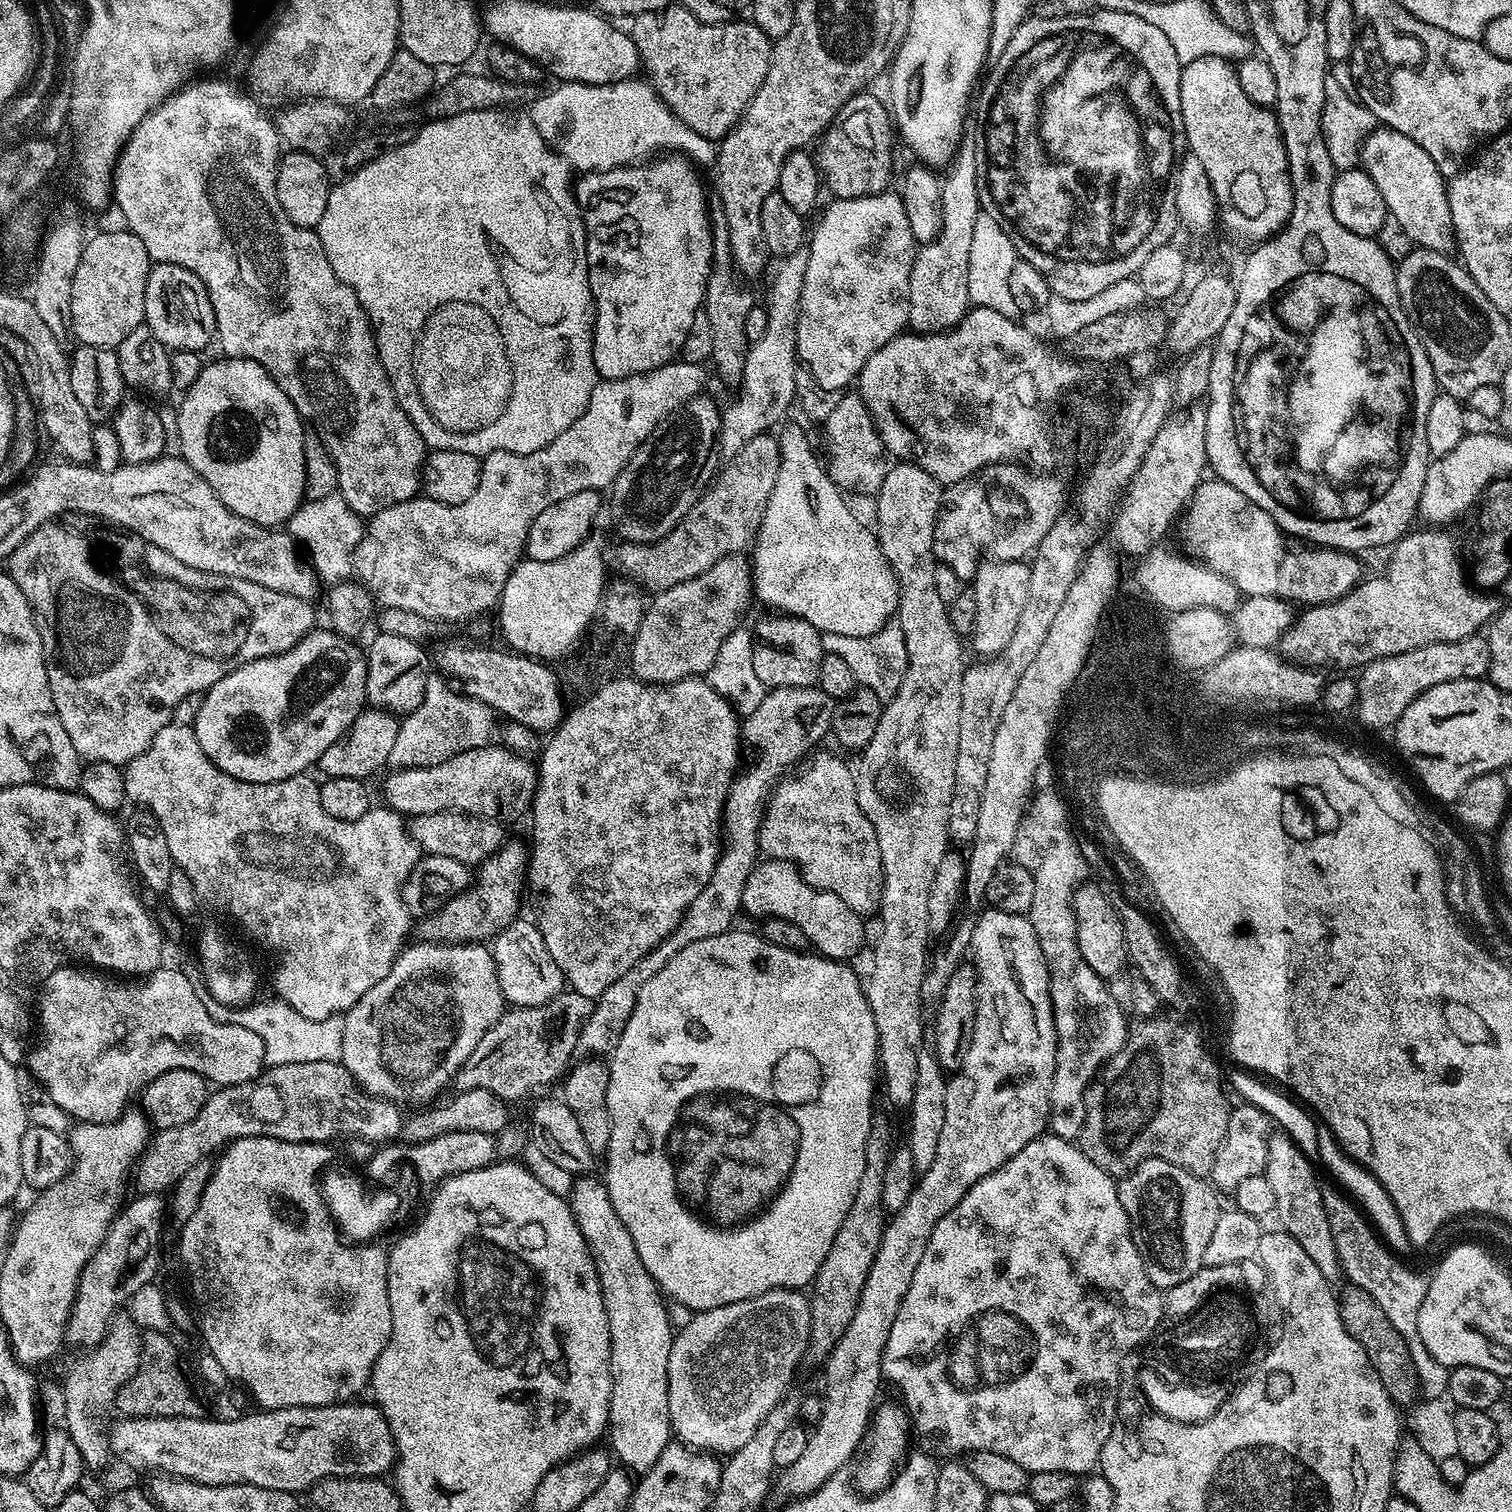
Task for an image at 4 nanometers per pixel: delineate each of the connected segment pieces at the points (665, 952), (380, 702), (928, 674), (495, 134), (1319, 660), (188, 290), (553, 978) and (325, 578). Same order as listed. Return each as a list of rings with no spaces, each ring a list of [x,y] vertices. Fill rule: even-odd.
[[[782,686],[767,689],[758,710],[743,717],[743,743],[747,747],[749,744],[760,757],[743,765],[742,771],[733,779],[732,787],[728,790],[722,817],[722,851],[716,859],[714,874],[710,874],[710,882],[702,886],[702,894],[690,902],[675,930],[658,946],[654,946],[650,954],[634,962],[634,966],[630,966],[630,970],[626,970],[618,982],[610,982],[610,986],[606,986],[606,990],[596,997],[592,1013],[584,1021],[577,1042],[576,1052],[581,1057],[604,1058],[612,1053],[618,1046],[618,1038],[622,1038],[622,1030],[626,1030],[626,1022],[630,1022],[630,1014],[634,1014],[642,986],[646,986],[646,982],[650,982],[650,978],[654,978],[654,974],[658,974],[658,970],[662,970],[686,946],[704,938],[722,935],[733,927],[732,919],[741,915],[744,906],[746,882],[758,863],[760,822],[770,789],[785,775],[784,768],[791,769],[801,757],[819,745],[816,743],[824,735],[827,737],[831,733],[836,705],[837,701],[832,700],[830,694],[818,686]]]
[[[382,631],[375,633],[369,644],[366,644],[366,659],[368,669],[366,670],[366,700],[373,708],[382,708],[385,712],[393,714],[407,714],[415,710],[422,702],[426,694],[426,682],[430,675],[430,656],[424,653],[423,643],[410,638],[398,638],[398,634],[386,634]]]
[[[896,462],[891,465],[882,482],[879,492],[875,493],[876,500],[876,524],[874,531],[876,541],[880,544],[882,554],[886,562],[891,566],[892,572],[896,576],[896,587],[898,589],[898,623],[902,634],[906,638],[906,654],[908,655],[908,669],[902,678],[902,686],[898,686],[896,695],[887,701],[882,714],[882,722],[878,722],[878,730],[874,730],[874,738],[859,753],[860,768],[855,769],[856,773],[856,793],[858,794],[858,806],[862,806],[862,814],[870,818],[870,826],[874,826],[874,834],[878,834],[878,850],[882,854],[882,870],[884,871],[884,889],[880,899],[880,910],[878,915],[882,918],[882,926],[878,929],[880,936],[876,940],[876,945],[872,948],[872,973],[866,976],[866,995],[868,1005],[874,1014],[874,1022],[878,1026],[880,1035],[880,1054],[878,1057],[879,1067],[882,1069],[882,1088],[888,1091],[888,1096],[892,1100],[904,1100],[910,1102],[914,1098],[914,1078],[918,1070],[918,1058],[920,1053],[925,1051],[924,1044],[924,1008],[926,1002],[921,998],[922,978],[928,970],[930,963],[930,951],[928,952],[928,936],[930,929],[928,926],[928,915],[930,914],[930,886],[934,886],[934,874],[938,874],[938,866],[942,858],[950,851],[950,837],[948,835],[948,819],[950,818],[950,802],[952,801],[952,791],[954,790],[954,762],[958,758],[958,718],[962,714],[962,678],[966,667],[964,660],[964,648],[962,638],[950,626],[948,617],[948,605],[946,597],[940,593],[936,585],[936,570],[938,561],[936,555],[932,553],[932,543],[934,542],[934,526],[936,519],[942,507],[942,496],[940,500],[942,486],[926,470],[922,470],[916,464],[907,462]]]
[[[478,110],[478,111],[477,111],[477,112],[471,112],[471,113],[470,113],[470,114],[454,114],[454,115],[453,115],[453,116],[442,116],[442,117],[440,117],[440,119],[438,119],[438,120],[428,120],[428,121],[427,121],[427,122],[424,122],[424,125],[422,125],[422,126],[421,126],[421,125],[419,125],[419,127],[417,127],[417,128],[416,128],[416,133],[415,133],[415,134],[414,134],[414,138],[410,138],[410,142],[406,142],[406,143],[405,143],[405,144],[403,144],[403,145],[402,145],[402,146],[398,146],[398,147],[397,147],[397,148],[391,148],[391,150],[389,150],[389,151],[388,151],[388,152],[382,152],[382,153],[380,153],[380,156],[379,156],[379,157],[378,157],[378,158],[374,158],[374,159],[373,159],[373,160],[372,160],[372,161],[371,161],[371,162],[369,162],[369,164],[366,164],[366,165],[362,165],[362,167],[360,167],[360,168],[357,168],[357,169],[355,169],[355,170],[352,170],[352,171],[349,171],[349,172],[348,172],[348,173],[347,173],[347,175],[346,175],[346,176],[348,176],[348,177],[346,177],[346,178],[345,178],[345,180],[344,180],[344,184],[338,184],[338,182],[336,182],[336,183],[333,183],[333,184],[332,184],[332,193],[331,193],[331,194],[330,194],[330,198],[329,198],[329,199],[328,199],[328,201],[327,201],[327,202],[326,202],[326,214],[322,214],[322,222],[321,222],[321,223],[320,223],[320,227],[319,227],[319,229],[318,229],[318,235],[319,235],[319,238],[320,238],[320,241],[321,241],[321,242],[322,242],[322,246],[323,246],[323,247],[324,247],[324,249],[325,249],[325,250],[326,250],[326,258],[330,258],[330,266],[334,266],[334,274],[335,274],[335,275],[336,275],[336,276],[337,276],[337,277],[338,277],[338,278],[342,278],[342,282],[346,282],[346,283],[347,283],[347,284],[349,284],[349,285],[350,285],[350,286],[351,286],[351,287],[352,287],[352,289],[353,289],[353,290],[354,290],[354,294],[355,294],[355,295],[356,295],[356,297],[357,297],[357,298],[358,298],[358,302],[359,302],[359,303],[360,303],[360,304],[361,304],[361,305],[362,305],[362,306],[363,306],[363,307],[364,307],[364,313],[365,313],[365,314],[366,314],[366,315],[368,315],[368,323],[369,323],[369,324],[371,324],[371,326],[372,326],[372,333],[373,333],[373,334],[375,334],[375,336],[376,336],[376,349],[377,349],[377,350],[378,350],[378,354],[379,354],[379,355],[380,355],[380,361],[381,361],[381,362],[382,362],[382,366],[383,366],[383,367],[384,367],[384,369],[385,369],[385,370],[386,370],[386,374],[387,374],[387,375],[388,375],[388,381],[389,381],[389,382],[390,382],[390,386],[391,386],[391,387],[392,387],[392,389],[393,389],[393,390],[394,390],[394,394],[395,394],[395,395],[396,395],[396,400],[397,400],[397,401],[398,401],[398,403],[399,403],[399,404],[400,404],[400,405],[401,405],[401,406],[402,406],[402,410],[403,410],[403,411],[404,411],[404,413],[406,413],[406,414],[407,414],[407,415],[408,415],[408,417],[409,417],[409,418],[410,418],[410,422],[411,422],[411,423],[412,423],[412,425],[413,425],[413,426],[415,426],[415,427],[416,427],[416,429],[417,429],[417,430],[418,430],[418,434],[419,434],[419,435],[420,435],[420,437],[422,437],[422,438],[423,438],[423,439],[424,439],[424,442],[425,442],[425,445],[427,445],[427,447],[428,447],[428,448],[429,448],[429,449],[432,449],[432,450],[435,450],[435,449],[437,449],[437,448],[441,448],[441,449],[442,449],[442,450],[458,450],[458,451],[459,451],[459,452],[461,452],[461,453],[462,453],[462,454],[470,454],[470,455],[471,455],[471,456],[479,456],[479,457],[481,457],[481,458],[483,458],[483,457],[485,457],[485,456],[488,456],[488,455],[489,455],[489,454],[491,454],[491,452],[513,452],[513,453],[514,453],[514,454],[534,454],[534,450],[542,450],[542,446],[550,446],[550,442],[554,442],[554,438],[558,438],[558,434],[562,434],[562,430],[570,430],[570,426],[574,426],[574,422],[575,422],[575,421],[576,421],[576,420],[577,420],[577,418],[578,418],[578,417],[579,417],[579,416],[580,416],[580,415],[582,415],[582,413],[583,413],[583,412],[584,412],[584,411],[585,411],[585,410],[586,410],[586,406],[587,406],[587,405],[588,405],[588,403],[589,403],[589,402],[590,402],[590,394],[591,394],[591,393],[592,393],[592,391],[593,391],[593,390],[594,390],[594,386],[595,386],[595,385],[596,385],[596,383],[598,383],[598,377],[597,377],[597,374],[596,374],[596,367],[595,367],[595,366],[594,366],[594,358],[593,358],[593,357],[592,357],[592,322],[593,322],[593,319],[594,319],[594,305],[593,305],[593,302],[592,302],[592,291],[591,291],[591,290],[590,290],[590,282],[589,282],[589,281],[588,281],[588,263],[587,263],[587,262],[586,262],[586,242],[587,242],[587,241],[588,241],[588,237],[587,237],[587,236],[585,236],[585,234],[584,234],[584,217],[583,217],[583,216],[581,216],[581,215],[580,215],[580,208],[579,208],[579,206],[578,206],[578,205],[576,205],[576,198],[575,198],[575,195],[574,195],[574,172],[573,172],[573,169],[572,169],[572,168],[571,168],[571,167],[569,167],[569,165],[568,165],[568,163],[567,163],[567,161],[565,161],[565,160],[564,160],[564,159],[563,159],[563,157],[561,157],[561,156],[560,156],[560,153],[559,153],[559,152],[557,152],[557,151],[556,151],[556,150],[555,150],[555,148],[554,148],[554,147],[553,147],[553,146],[552,146],[552,145],[551,145],[551,144],[548,144],[548,143],[547,143],[547,142],[546,142],[546,141],[544,141],[544,140],[543,140],[543,139],[542,139],[542,137],[540,137],[540,136],[538,136],[538,135],[536,135],[536,133],[535,133],[535,132],[534,132],[534,131],[532,131],[532,130],[528,130],[528,131],[526,131],[526,132],[527,132],[527,133],[526,133],[526,134],[525,134],[525,136],[524,136],[524,140],[519,140],[519,136],[520,136],[520,128],[519,128],[519,126],[518,126],[518,125],[516,125],[516,124],[515,124],[515,122],[514,122],[514,121],[512,121],[512,120],[511,120],[511,118],[510,118],[510,117],[508,117],[508,115],[509,115],[509,113],[508,113],[508,112],[507,112],[507,111],[504,111],[504,110]]]
[[[1424,526],[1421,532],[1417,530],[1409,531],[1407,534],[1400,537],[1391,549],[1392,557],[1388,560],[1388,569],[1381,576],[1376,576],[1373,580],[1368,578],[1361,579],[1357,584],[1356,589],[1348,592],[1342,598],[1338,598],[1329,604],[1313,604],[1303,609],[1304,617],[1297,619],[1293,623],[1290,630],[1286,630],[1286,634],[1280,638],[1278,651],[1286,660],[1291,660],[1294,664],[1303,664],[1307,667],[1317,670],[1325,670],[1324,668],[1340,667],[1340,670],[1348,670],[1344,668],[1356,668],[1355,670],[1363,669],[1365,664],[1381,660],[1387,656],[1394,654],[1406,654],[1406,650],[1418,650],[1422,646],[1430,646],[1438,642],[1458,642],[1462,638],[1470,638],[1477,635],[1492,619],[1493,615],[1500,611],[1502,604],[1499,599],[1491,600],[1491,595],[1485,594],[1483,591],[1477,590],[1470,583],[1469,577],[1466,575],[1466,568],[1460,565],[1460,552],[1456,549],[1456,544],[1452,541],[1452,536],[1448,530],[1441,530],[1436,526]]]
[[[153,263],[148,270],[146,282],[146,306],[144,324],[153,332],[158,342],[168,350],[203,353],[204,347],[214,340],[216,323],[206,286],[186,266]]]
[[[524,919],[510,921],[490,941],[500,993],[513,1008],[542,1006],[566,988],[562,970],[558,970],[558,962],[554,962],[550,950],[546,950],[539,927]]]
[[[338,494],[318,498],[317,500],[305,499],[295,514],[288,519],[286,531],[293,540],[306,553],[313,570],[325,585],[331,586],[340,580],[347,580],[353,575],[356,562],[356,551],[364,537],[365,521]]]

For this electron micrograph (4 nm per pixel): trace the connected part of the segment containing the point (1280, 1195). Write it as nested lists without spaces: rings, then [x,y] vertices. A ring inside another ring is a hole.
[[[1276,1132],[1273,1133],[1271,1139],[1268,1140],[1268,1144],[1267,1144],[1267,1164],[1264,1167],[1264,1171],[1263,1171],[1263,1175],[1265,1176],[1265,1178],[1267,1179],[1268,1183],[1270,1184],[1271,1188],[1273,1189],[1273,1193],[1275,1196],[1275,1219],[1278,1218],[1280,1224],[1279,1227],[1283,1230],[1286,1231],[1290,1234],[1290,1236],[1292,1238],[1294,1238],[1294,1240],[1296,1242],[1298,1242],[1298,1244],[1300,1245],[1300,1247],[1302,1247],[1302,1250],[1305,1250],[1306,1254],[1309,1255],[1309,1257],[1311,1259],[1313,1259],[1315,1266],[1318,1267],[1318,1270],[1320,1270],[1323,1274],[1323,1276],[1325,1278],[1328,1279],[1329,1282],[1334,1282],[1336,1281],[1335,1279],[1338,1277],[1341,1277],[1341,1270],[1340,1270],[1340,1259],[1337,1258],[1337,1251],[1334,1247],[1334,1238],[1333,1235],[1330,1234],[1330,1226],[1329,1226],[1329,1220],[1326,1218],[1326,1212],[1325,1212],[1325,1202],[1324,1199],[1322,1198],[1322,1194],[1321,1194],[1321,1190],[1322,1190],[1322,1186],[1321,1183],[1318,1182],[1317,1178],[1316,1178],[1316,1174],[1314,1172],[1314,1167],[1315,1165],[1301,1152],[1301,1150],[1296,1147],[1293,1143],[1293,1141],[1291,1141],[1291,1139],[1289,1139],[1289,1137],[1282,1133],[1282,1132]]]

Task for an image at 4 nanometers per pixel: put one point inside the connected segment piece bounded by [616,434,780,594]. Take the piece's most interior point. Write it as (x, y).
(725, 519)

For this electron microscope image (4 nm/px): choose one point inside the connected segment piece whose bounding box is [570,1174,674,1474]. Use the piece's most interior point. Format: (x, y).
(639, 1428)

